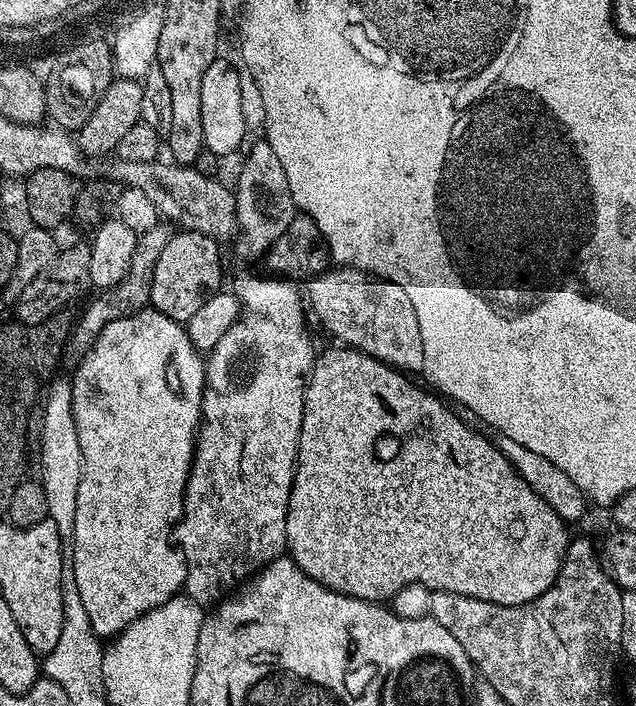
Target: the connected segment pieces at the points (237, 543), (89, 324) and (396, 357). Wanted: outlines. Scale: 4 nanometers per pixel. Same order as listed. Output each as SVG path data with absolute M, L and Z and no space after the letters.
M271 274L263 275L237 278L234 291L240 300L241 314L234 322L234 326L230 326L230 330L226 330L226 334L222 334L222 338L218 338L218 346L214 346L206 356L204 397L200 407L200 431L196 434L196 452L192 455L192 469L184 491L184 513L180 515L180 522L174 529L175 539L178 541L178 547L183 552L186 562L183 591L195 604L201 606L219 604L229 593L239 589L245 581L255 576L260 569L268 567L268 563L272 560L281 559L288 546L286 514L290 502L292 479L296 473L296 455L298 454L298 442L304 417L304 387L308 384L308 375L312 372L314 351L312 352L312 340L308 337L308 328L304 325L306 304L302 299L301 289L299 292L296 289L299 287L291 280L277 278Z
M158 222L150 226L150 230L139 233L134 246L134 255L130 258L130 270L124 275L124 280L118 282L113 288L105 288L99 293L100 296L80 316L76 328L71 329L70 344L77 348L77 353L83 354L92 347L92 343L98 338L98 334L110 322L118 322L118 318L126 318L135 312L141 312L143 308L149 307L152 299L152 275L154 266L158 266L158 254L166 250L166 242L174 235L174 228L171 223Z
M336 266L307 281L306 300L311 311L312 308L316 311L321 326L329 328L340 339L337 341L370 354L383 364L391 364L405 374L419 373L423 369L424 351L418 314L414 314L410 294L406 294L402 286L358 268Z

